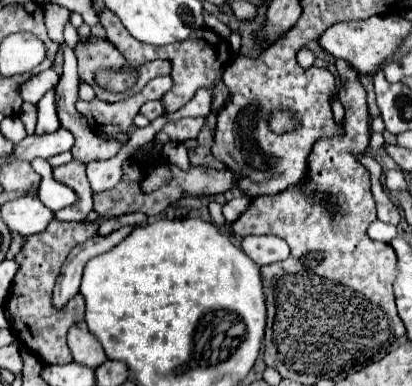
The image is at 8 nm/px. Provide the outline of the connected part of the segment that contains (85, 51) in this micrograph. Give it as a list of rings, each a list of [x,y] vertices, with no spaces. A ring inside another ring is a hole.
[[[78,39],[74,53],[78,59],[78,75],[90,85],[94,85],[96,69],[122,65],[122,55],[108,39]]]

